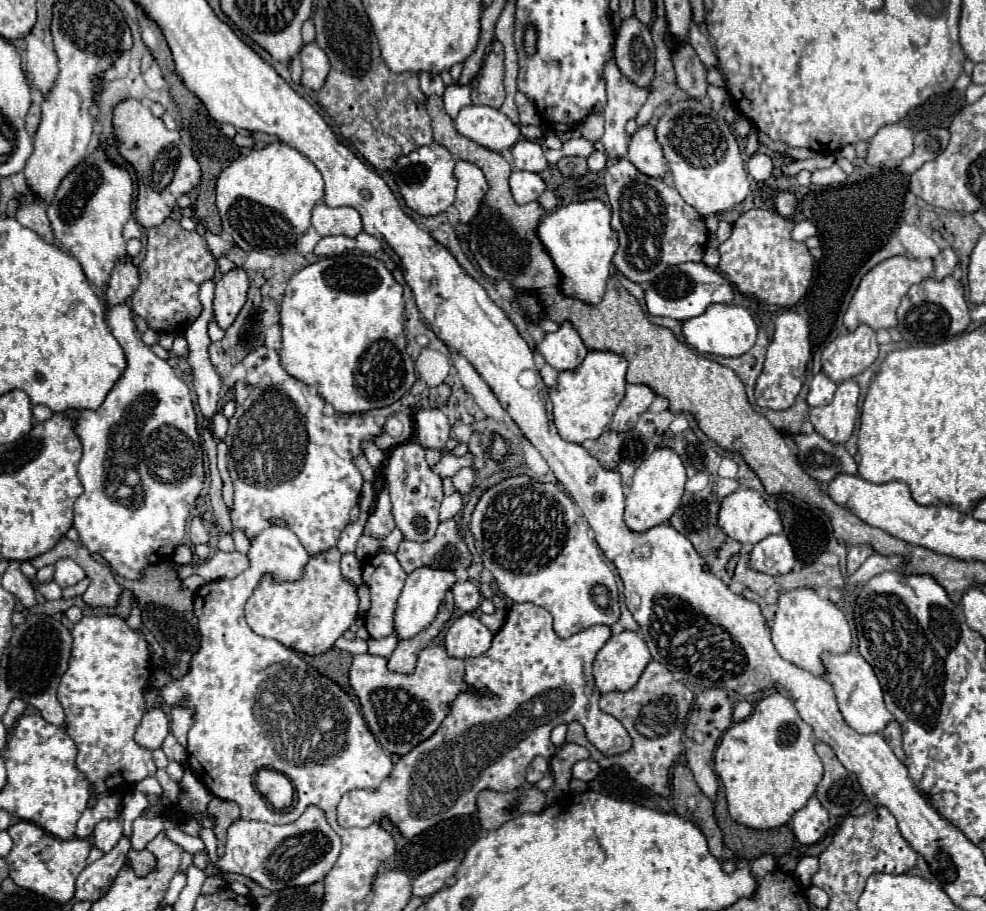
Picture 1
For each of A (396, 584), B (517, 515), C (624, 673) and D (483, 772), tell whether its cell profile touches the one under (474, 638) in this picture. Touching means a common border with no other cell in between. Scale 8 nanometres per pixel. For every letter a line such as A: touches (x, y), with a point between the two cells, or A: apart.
A: apart
B: apart
C: apart
D: touches (484, 651)

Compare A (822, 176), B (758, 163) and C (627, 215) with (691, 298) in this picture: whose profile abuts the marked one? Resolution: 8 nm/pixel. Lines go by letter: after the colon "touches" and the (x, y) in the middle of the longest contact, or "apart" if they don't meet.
A: apart
B: apart
C: touches (670, 267)

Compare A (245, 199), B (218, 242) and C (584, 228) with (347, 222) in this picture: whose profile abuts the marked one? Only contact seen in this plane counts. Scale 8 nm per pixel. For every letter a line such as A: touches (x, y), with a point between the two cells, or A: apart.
A: touches (311, 211)
B: apart
C: apart

